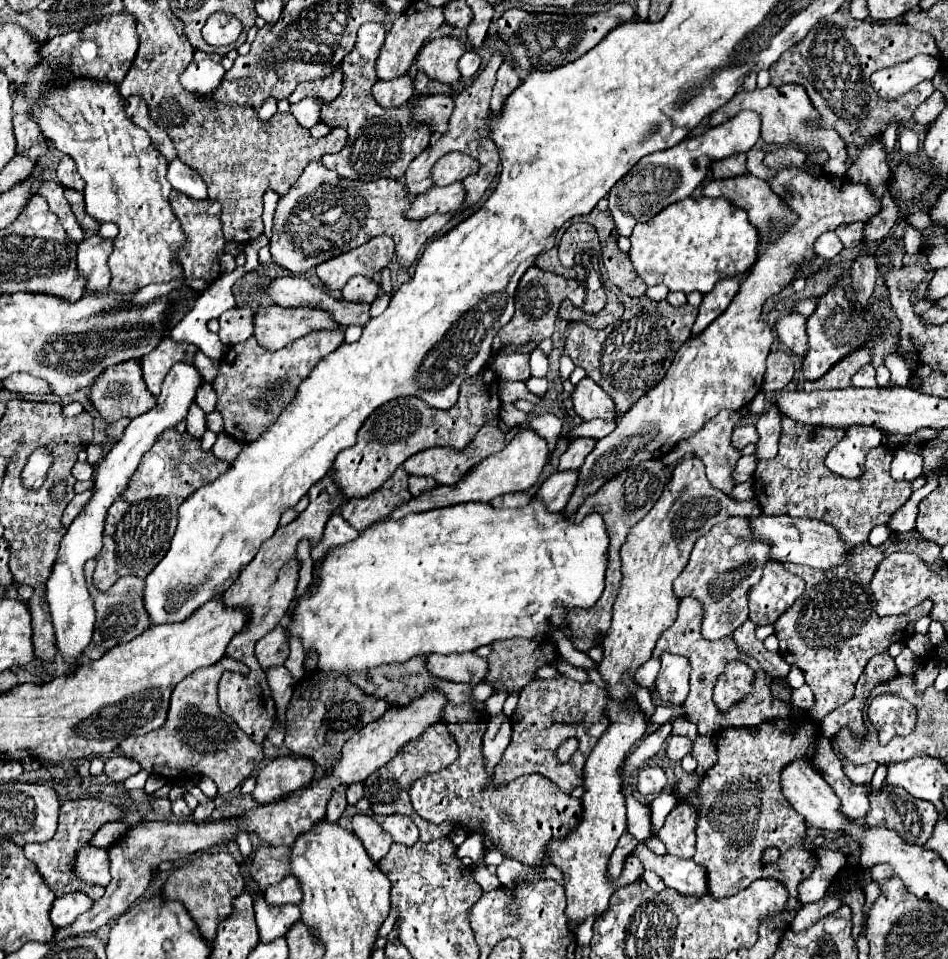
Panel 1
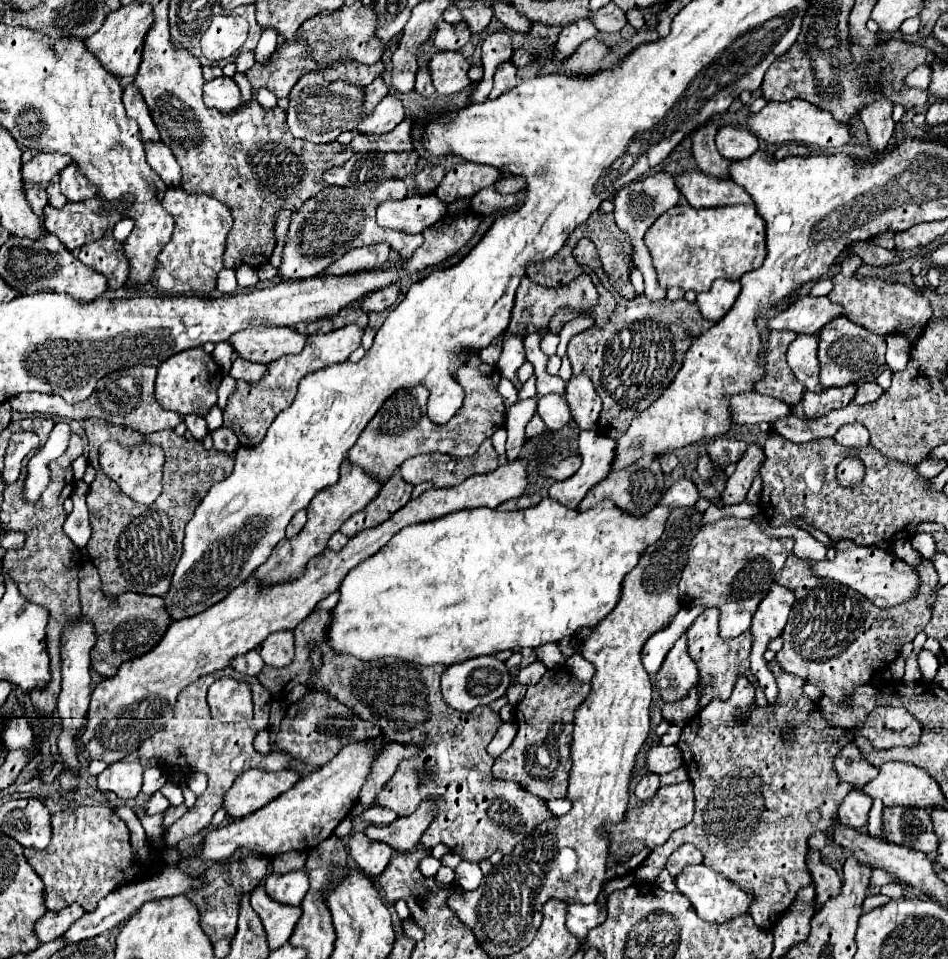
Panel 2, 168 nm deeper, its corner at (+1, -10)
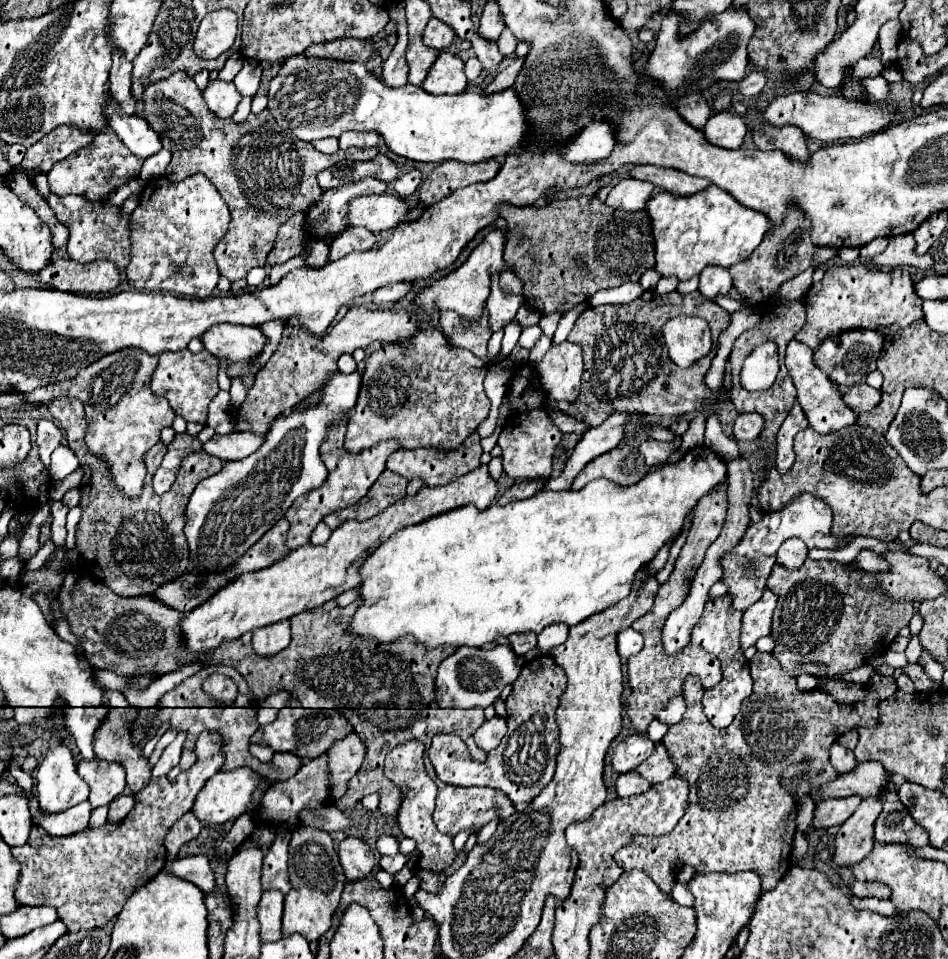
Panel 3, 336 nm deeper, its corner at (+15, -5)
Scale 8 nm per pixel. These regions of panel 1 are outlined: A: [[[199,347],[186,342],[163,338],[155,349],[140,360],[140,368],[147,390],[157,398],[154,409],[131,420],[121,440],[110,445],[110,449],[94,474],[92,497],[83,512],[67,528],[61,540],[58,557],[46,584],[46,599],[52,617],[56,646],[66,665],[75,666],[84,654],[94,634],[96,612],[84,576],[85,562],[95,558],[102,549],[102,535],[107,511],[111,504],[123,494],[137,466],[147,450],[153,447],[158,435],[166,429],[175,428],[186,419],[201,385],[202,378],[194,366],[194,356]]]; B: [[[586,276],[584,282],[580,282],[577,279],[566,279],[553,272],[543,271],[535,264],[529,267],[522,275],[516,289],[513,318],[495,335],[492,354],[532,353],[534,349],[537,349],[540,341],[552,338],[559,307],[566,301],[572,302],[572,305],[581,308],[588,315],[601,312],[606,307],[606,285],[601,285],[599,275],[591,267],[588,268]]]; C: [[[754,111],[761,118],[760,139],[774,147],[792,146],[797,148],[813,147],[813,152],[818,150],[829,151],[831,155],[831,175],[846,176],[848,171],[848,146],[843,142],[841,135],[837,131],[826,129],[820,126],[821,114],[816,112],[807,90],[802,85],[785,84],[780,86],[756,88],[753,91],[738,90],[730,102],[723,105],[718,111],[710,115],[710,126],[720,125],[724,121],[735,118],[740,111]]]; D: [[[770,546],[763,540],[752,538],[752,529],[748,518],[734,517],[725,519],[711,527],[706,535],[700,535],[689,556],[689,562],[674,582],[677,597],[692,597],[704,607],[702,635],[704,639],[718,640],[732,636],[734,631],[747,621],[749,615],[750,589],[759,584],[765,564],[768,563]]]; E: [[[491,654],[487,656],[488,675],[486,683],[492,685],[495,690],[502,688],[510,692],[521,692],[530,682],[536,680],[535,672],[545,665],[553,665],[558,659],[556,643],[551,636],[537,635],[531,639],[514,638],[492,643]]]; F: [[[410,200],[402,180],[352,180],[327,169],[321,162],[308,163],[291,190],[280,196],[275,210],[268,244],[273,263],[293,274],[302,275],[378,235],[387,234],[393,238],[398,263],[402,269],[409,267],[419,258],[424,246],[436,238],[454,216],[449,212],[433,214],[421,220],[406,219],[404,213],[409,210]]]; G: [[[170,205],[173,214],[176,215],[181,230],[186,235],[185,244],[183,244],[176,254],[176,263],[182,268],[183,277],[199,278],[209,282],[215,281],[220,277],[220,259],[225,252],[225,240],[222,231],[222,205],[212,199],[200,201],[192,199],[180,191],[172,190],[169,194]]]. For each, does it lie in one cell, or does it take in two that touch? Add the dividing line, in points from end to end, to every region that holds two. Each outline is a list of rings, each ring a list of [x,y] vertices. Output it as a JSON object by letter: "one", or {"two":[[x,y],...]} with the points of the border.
{"A":{"two":[[193,365],[184,361],[177,362],[167,372],[156,397]]},"B":"one","C":"one","D":"one","E":"one","F":"one","G":"one"}

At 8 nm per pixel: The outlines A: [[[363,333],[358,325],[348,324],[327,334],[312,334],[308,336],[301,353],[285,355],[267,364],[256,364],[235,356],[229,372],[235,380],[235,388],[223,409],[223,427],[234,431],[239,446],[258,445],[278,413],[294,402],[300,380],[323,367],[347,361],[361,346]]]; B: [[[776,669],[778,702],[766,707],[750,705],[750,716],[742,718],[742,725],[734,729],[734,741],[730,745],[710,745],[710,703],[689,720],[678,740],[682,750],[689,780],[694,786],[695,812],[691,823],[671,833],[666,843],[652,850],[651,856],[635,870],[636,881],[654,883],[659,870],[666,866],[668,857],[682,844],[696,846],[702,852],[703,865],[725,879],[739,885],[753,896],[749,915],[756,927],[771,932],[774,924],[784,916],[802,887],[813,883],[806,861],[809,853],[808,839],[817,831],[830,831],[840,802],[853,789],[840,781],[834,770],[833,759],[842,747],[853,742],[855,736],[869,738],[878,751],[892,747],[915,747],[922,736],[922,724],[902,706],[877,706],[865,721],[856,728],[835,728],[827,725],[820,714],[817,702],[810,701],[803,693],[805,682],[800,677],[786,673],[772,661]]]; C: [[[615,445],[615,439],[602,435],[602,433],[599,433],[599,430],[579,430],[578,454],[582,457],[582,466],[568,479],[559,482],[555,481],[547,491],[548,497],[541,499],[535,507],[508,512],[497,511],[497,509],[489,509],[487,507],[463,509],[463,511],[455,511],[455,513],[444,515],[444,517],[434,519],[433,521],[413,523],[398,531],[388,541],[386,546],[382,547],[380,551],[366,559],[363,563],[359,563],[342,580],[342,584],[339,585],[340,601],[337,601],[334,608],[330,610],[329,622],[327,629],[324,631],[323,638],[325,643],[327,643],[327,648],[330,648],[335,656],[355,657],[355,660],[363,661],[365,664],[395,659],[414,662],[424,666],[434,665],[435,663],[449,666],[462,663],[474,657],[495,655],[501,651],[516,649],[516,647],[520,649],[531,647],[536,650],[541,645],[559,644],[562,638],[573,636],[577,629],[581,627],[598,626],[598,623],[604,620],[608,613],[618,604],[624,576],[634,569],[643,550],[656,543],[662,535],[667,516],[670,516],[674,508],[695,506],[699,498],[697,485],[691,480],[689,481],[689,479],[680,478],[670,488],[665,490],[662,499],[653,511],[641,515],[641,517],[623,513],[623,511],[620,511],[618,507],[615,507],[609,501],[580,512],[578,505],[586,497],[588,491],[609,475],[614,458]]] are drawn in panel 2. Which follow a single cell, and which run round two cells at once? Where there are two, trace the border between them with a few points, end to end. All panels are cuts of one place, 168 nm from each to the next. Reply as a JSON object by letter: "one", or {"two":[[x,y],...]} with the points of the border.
{"A":{"two":[[265,364],[264,374],[256,381],[248,381],[242,378],[235,380]]},"B":"one","C":{"two":[[548,497],[553,498],[568,508],[575,508],[577,510]]}}

